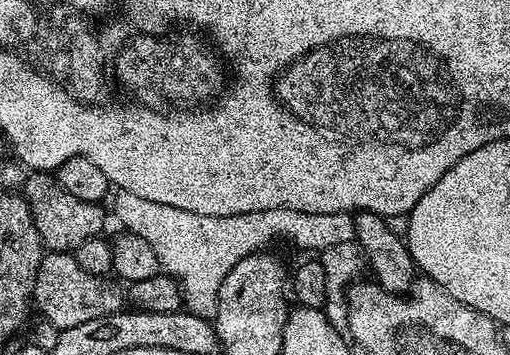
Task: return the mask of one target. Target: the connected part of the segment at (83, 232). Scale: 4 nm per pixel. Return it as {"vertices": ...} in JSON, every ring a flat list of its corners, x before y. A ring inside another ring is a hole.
{"vertices":[[33,171,28,176,23,196,31,207,35,227,46,250,55,253,73,253,82,243,87,243,87,239,100,237,106,232,105,213,98,202,75,199,71,191,67,191,57,182,52,172]]}

